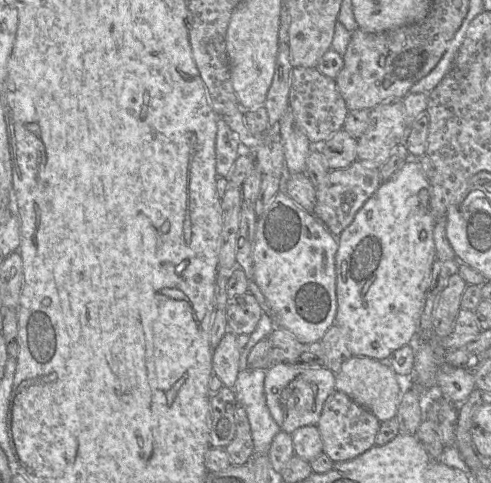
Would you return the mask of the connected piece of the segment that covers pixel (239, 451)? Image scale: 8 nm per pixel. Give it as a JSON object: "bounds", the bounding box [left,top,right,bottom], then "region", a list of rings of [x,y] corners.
{"bounds":[225,405,254,466],"region":[[[241,405],[235,410],[236,433],[225,447],[232,466],[247,464],[254,454],[254,445],[247,413]]]}

